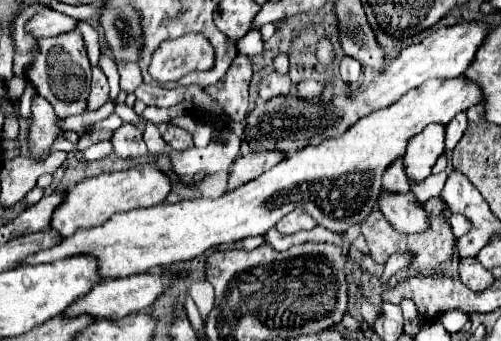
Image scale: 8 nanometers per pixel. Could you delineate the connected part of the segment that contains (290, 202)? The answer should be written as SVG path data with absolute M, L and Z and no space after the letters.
M463 76L451 78L451 80L427 80L419 88L407 92L403 98L399 98L395 104L377 110L365 118L361 118L351 130L347 130L339 138L331 138L321 142L319 146L307 146L299 152L291 152L285 156L277 166L261 174L259 178L239 186L233 192L223 194L217 200L209 198L193 198L193 200L183 200L179 204L157 204L151 208L137 208L129 212L121 212L111 216L101 226L95 228L79 228L69 238L63 238L59 246L49 248L47 252L37 252L35 256L27 256L23 264L49 264L55 260L71 258L77 254L87 254L97 258L99 264L99 276L105 278L125 278L131 274L143 274L157 270L159 266L169 266L173 262L185 262L195 256L201 256L205 250L211 246L223 244L223 242L239 242L247 236L261 236L269 228L273 228L285 214L289 214L293 208L303 208L311 200L311 216L315 222L335 234L345 234L349 226L361 224L375 208L377 200L381 196L381 178L383 172L405 154L407 140L419 132L425 130L429 124L441 124L447 126L455 114L465 112L467 108L475 106L479 102L479 86L465 80Z

